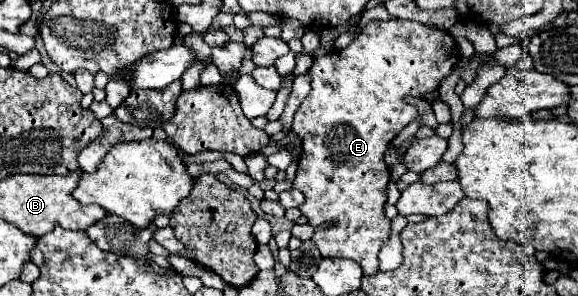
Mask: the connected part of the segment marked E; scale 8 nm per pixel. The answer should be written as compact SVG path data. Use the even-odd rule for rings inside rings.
M400 18L372 20L350 46L314 60L308 72L312 78L312 92L298 106L292 122L292 130L302 138L302 158L298 160L294 188L306 196L300 210L308 216L308 222L316 226L312 240L322 256L354 260L362 266L366 276L378 270L378 252L388 242L392 228L390 220L384 218L386 186L390 182L384 152L392 138L418 116L416 106L406 104L404 96L412 94L424 100L430 92L440 88L442 80L450 76L458 62L460 52L456 50L452 34L436 26Z

